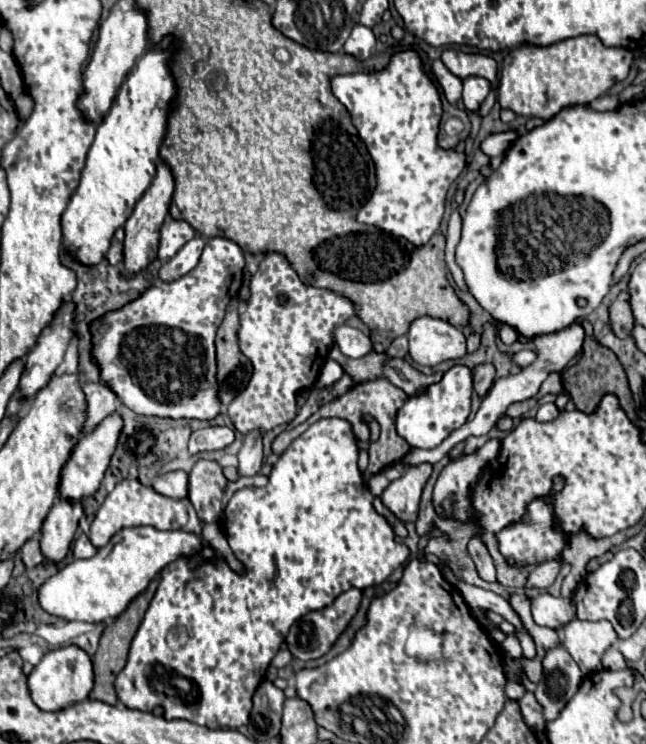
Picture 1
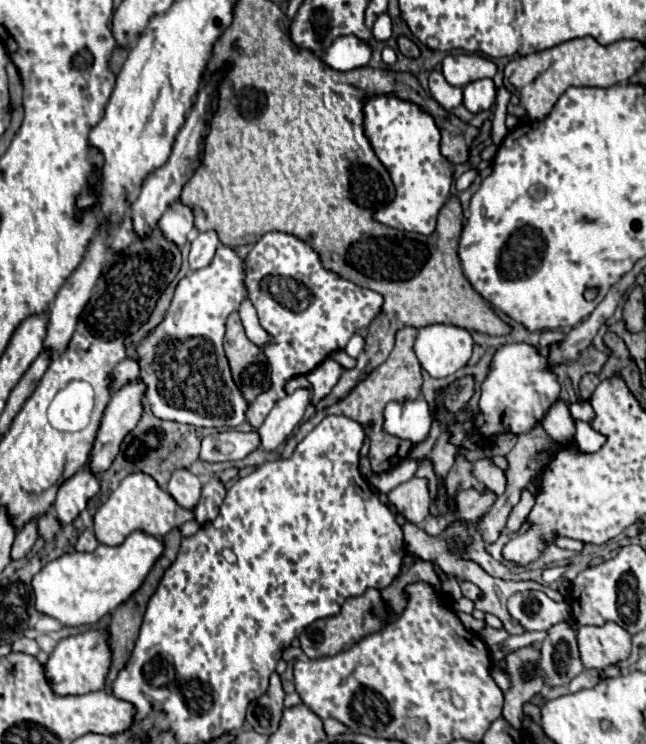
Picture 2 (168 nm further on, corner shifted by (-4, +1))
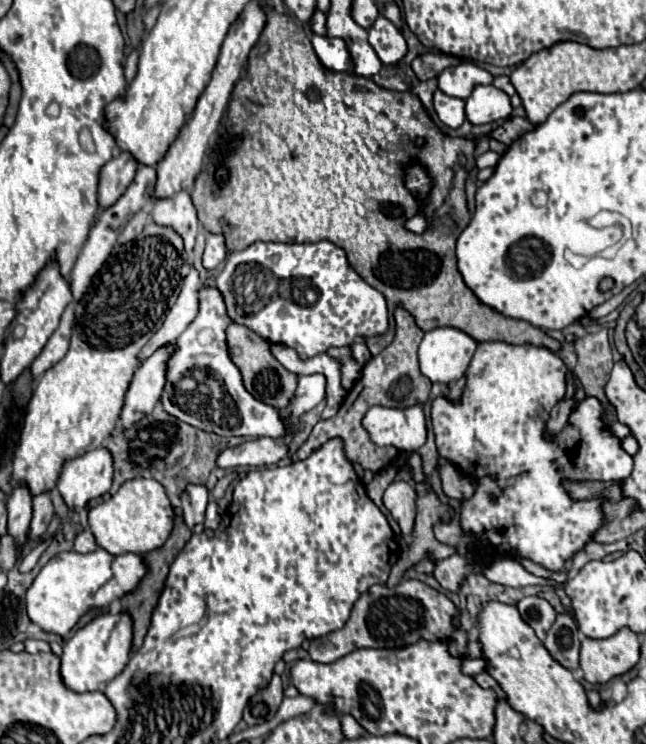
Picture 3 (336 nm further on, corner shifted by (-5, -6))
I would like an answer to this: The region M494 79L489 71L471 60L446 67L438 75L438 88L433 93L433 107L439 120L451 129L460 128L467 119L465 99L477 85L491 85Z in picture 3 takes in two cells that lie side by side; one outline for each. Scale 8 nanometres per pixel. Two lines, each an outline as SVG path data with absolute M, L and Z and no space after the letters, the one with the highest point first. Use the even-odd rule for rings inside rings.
M471 60L446 67L437 77L440 91L462 100L467 99L477 85L491 85L494 79L489 71Z
M439 88L433 93L433 107L442 123L451 129L458 129L467 119L465 100L450 97Z

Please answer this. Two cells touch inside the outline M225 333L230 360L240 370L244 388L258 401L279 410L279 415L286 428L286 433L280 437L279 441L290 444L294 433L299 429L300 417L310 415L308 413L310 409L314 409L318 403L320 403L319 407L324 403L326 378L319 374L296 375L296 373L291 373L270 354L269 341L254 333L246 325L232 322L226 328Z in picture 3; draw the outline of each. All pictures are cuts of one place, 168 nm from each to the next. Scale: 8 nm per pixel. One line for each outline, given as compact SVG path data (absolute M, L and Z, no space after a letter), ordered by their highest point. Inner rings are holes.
M235 322L230 323L226 328L227 349L232 363L240 370L244 388L246 391L277 410L282 409L289 403L298 385L299 375L285 369L275 357L270 354L269 341L261 335L254 333L246 325Z
M299 375L294 396L285 407L279 410L286 433L280 437L280 442L290 444L294 433L299 429L300 417L310 415L308 411L316 405L322 405L325 400L326 378L324 375Z

